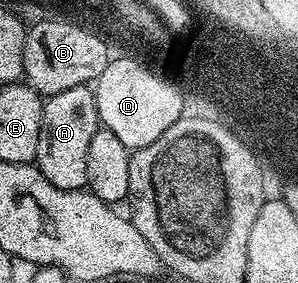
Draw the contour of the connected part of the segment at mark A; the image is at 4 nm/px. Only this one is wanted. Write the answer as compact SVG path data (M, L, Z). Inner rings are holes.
M88 86L66 88L66 92L58 92L45 101L34 164L54 188L82 190L87 187L86 152L90 152L90 140L94 140L99 129L96 95Z

